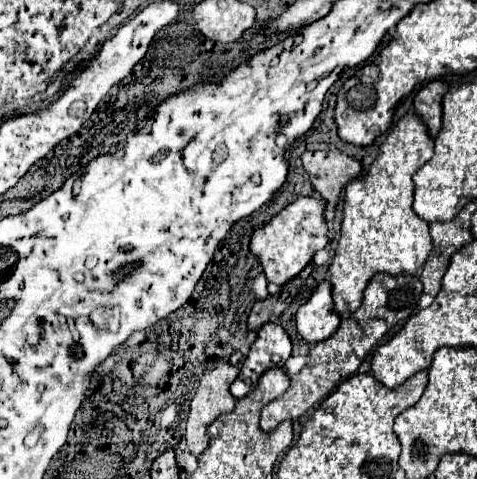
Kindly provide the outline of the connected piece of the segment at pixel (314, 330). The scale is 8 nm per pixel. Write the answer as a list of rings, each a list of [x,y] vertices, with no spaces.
[[[321,281],[313,295],[299,307],[297,311],[297,331],[307,343],[317,343],[335,333],[341,317],[337,319],[337,311],[333,307],[331,283]]]

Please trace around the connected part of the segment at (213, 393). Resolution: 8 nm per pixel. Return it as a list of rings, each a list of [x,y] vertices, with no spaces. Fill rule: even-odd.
[[[221,363],[203,375],[187,419],[187,445],[195,457],[199,457],[207,447],[209,423],[221,413],[233,411],[235,397],[229,393],[229,385],[235,381],[237,373],[239,365]]]

